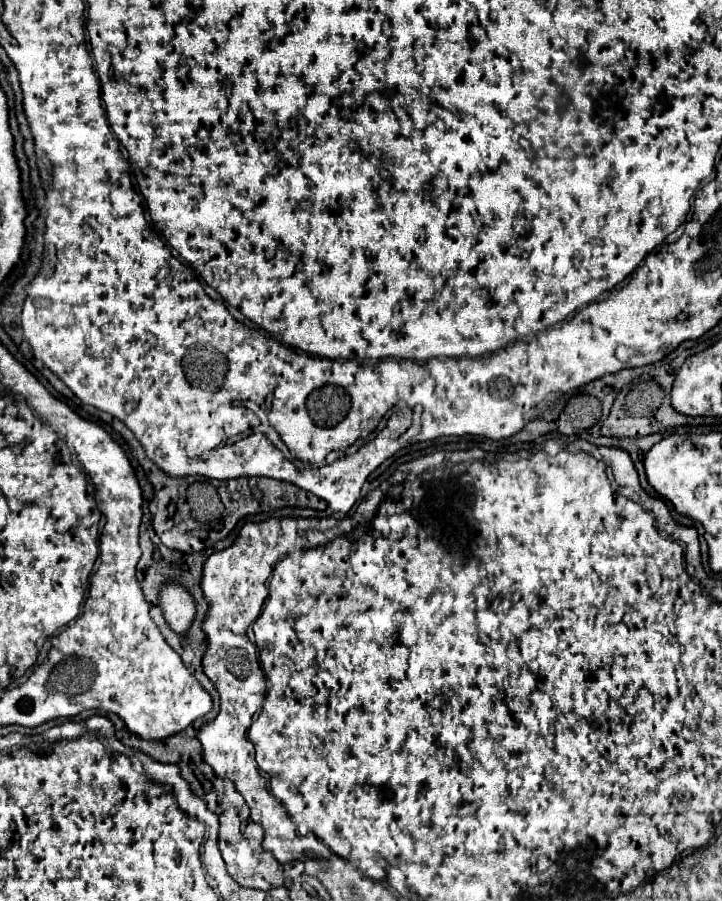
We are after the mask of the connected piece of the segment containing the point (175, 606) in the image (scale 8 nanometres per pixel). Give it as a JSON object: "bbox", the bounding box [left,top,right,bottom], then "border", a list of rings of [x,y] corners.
{"bbox":[160,582,196,636],"border":[[[166,582],[160,588],[160,608],[168,626],[178,632],[178,636],[186,636],[196,616],[196,602],[192,594],[182,584]]]}

